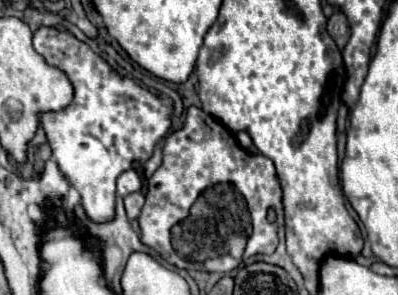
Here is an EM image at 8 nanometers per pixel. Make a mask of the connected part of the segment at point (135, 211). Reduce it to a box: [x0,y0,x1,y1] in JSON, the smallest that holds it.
[124,192,142,220]

